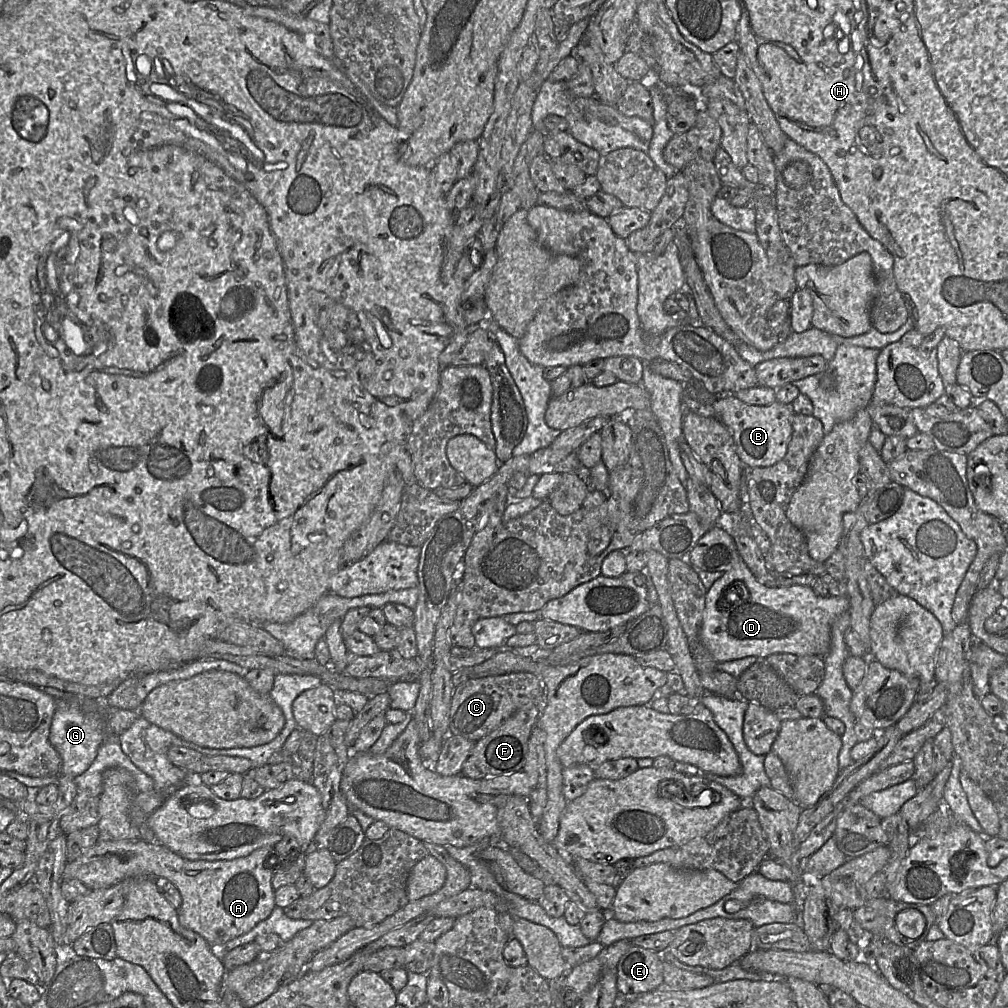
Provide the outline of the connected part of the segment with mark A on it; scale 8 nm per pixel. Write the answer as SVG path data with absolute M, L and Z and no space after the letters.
M109 768L102 776L103 790L99 796L99 821L97 827L100 839L77 859L66 862L63 868L63 879L76 879L89 889L101 889L114 885L122 880L136 877L165 878L178 889L182 903L177 911L181 926L202 936L207 943L217 950L266 919L276 907L274 889L271 880L274 871L266 865L266 859L273 854L273 846L265 846L254 850L245 857L233 860L188 860L157 842L146 842L138 839L138 829L130 818L133 798L136 794L133 777L121 768Z

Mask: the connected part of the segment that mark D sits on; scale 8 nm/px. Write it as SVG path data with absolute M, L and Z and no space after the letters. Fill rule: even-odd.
M739 562L732 569L723 573L707 590L704 617L700 639L706 649L718 663L755 656L764 659L771 654L816 655L824 658L830 651L831 626L843 612L849 611L850 599L846 593L821 597L809 586L792 585L788 587L767 587L761 583L746 566ZM735 581L741 581L748 589L747 600L730 600L723 597L726 588Z

